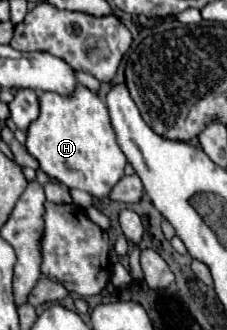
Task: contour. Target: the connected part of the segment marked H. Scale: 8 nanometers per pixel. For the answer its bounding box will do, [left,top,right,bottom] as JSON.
[26,84,126,202]

